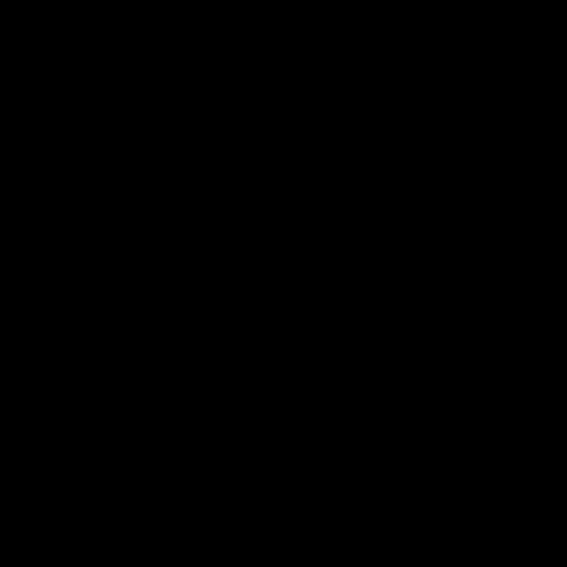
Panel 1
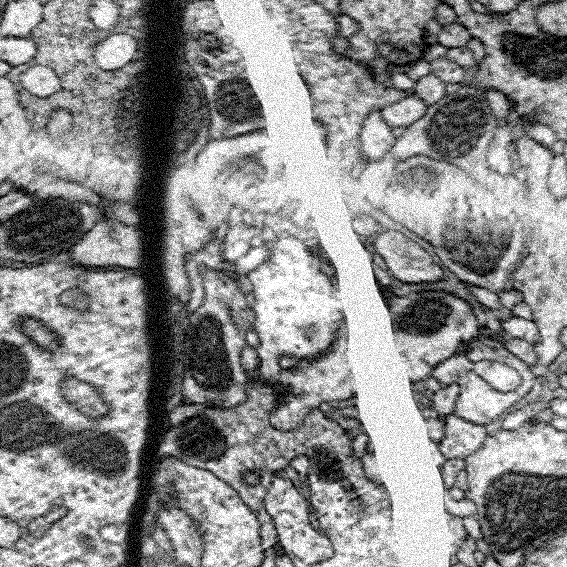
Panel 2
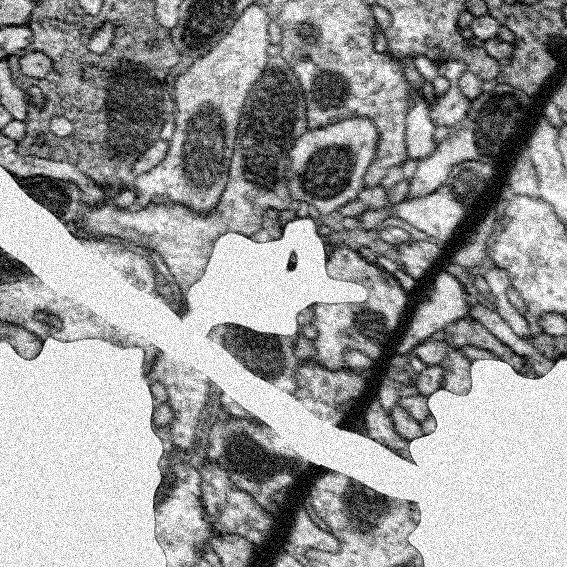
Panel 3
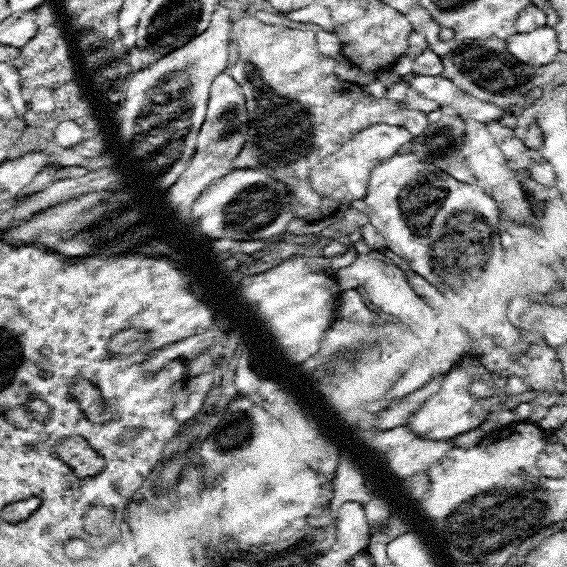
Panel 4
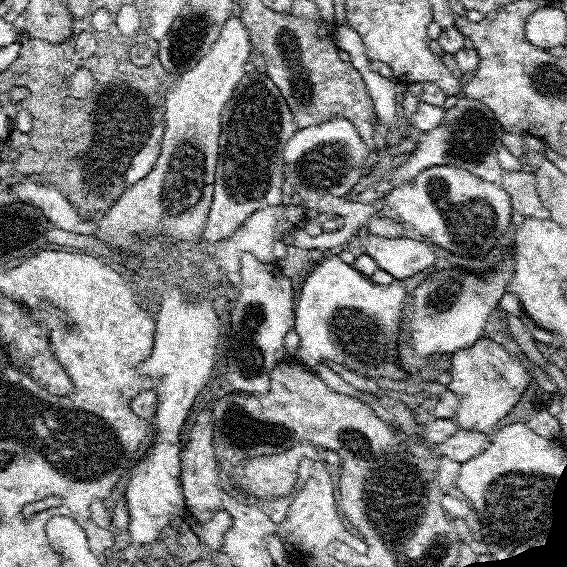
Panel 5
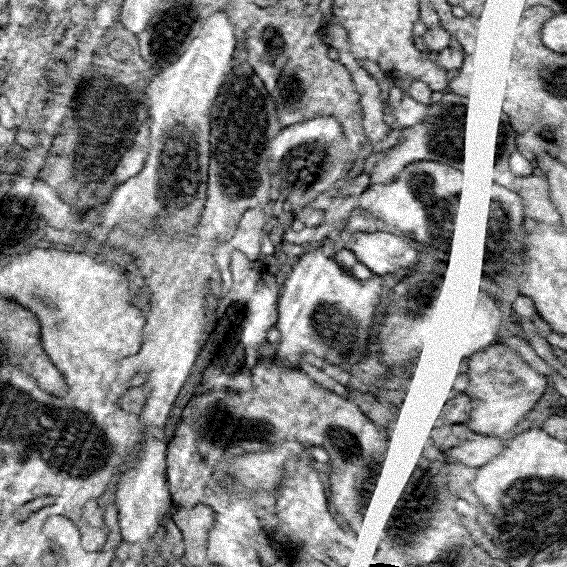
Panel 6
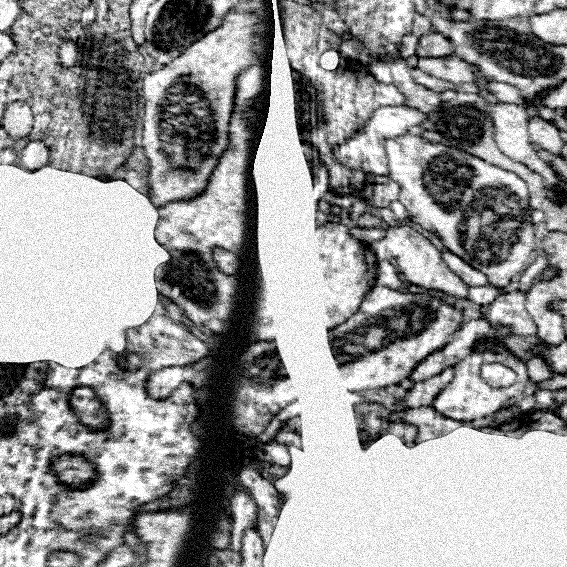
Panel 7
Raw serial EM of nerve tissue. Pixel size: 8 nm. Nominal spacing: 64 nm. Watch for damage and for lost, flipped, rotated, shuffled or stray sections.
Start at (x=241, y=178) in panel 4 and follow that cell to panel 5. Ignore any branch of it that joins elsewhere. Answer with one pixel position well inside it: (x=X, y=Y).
(x=325, y=160)

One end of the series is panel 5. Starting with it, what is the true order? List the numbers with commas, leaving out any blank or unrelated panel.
5, 6, 3, 2, 7, 4

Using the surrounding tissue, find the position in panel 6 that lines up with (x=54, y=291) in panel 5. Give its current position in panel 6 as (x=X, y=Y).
(x=45, y=289)

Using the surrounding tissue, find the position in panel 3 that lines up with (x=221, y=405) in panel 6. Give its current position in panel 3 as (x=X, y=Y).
(x=249, y=433)

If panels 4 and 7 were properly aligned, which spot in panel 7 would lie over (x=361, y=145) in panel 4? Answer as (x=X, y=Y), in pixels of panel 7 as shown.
(x=371, y=124)

